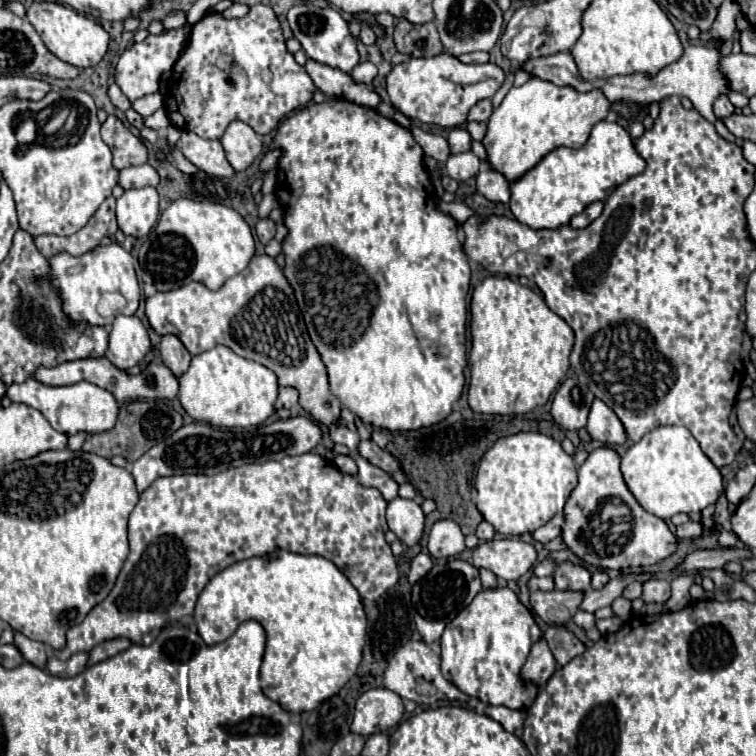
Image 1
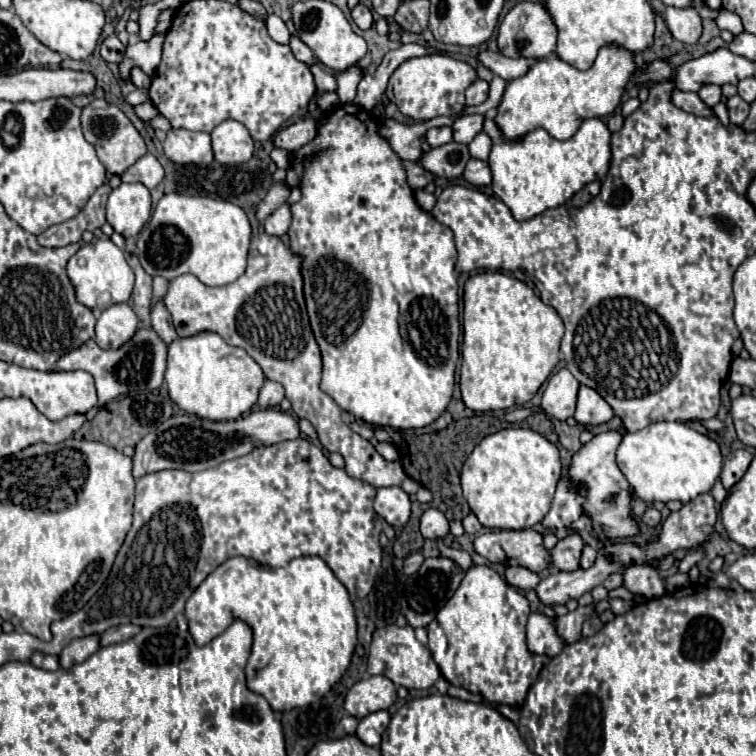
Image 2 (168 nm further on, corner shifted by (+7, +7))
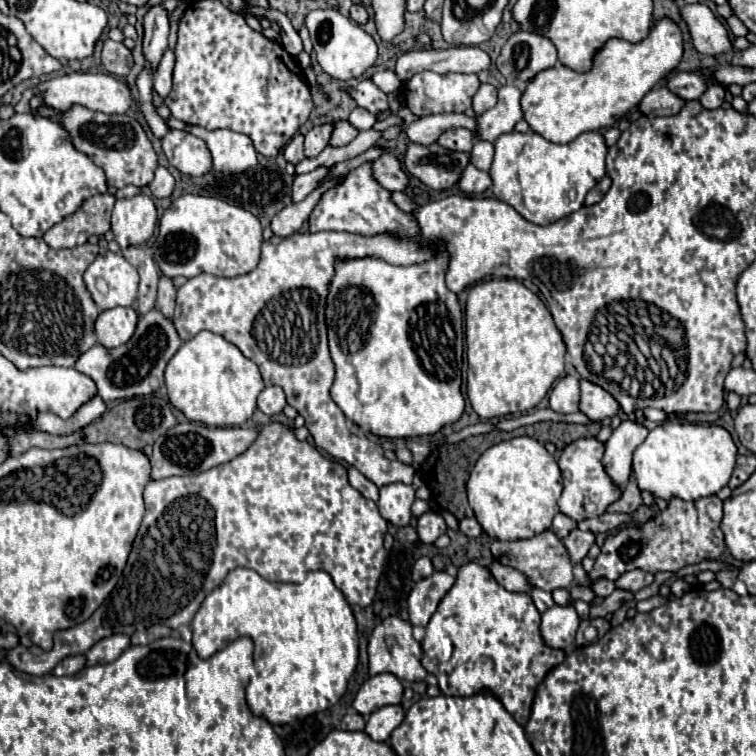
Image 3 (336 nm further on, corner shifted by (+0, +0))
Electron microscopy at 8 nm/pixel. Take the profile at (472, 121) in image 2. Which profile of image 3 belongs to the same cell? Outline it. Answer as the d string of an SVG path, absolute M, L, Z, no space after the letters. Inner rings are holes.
M505 85L499 89L497 105L477 117L475 139L493 143L499 135L509 133L521 119L523 119L521 91L515 85Z

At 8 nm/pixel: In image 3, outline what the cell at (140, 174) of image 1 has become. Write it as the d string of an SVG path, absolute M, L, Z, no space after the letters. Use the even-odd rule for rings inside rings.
M157 167L155 179L149 183L149 189L153 191L153 195L155 195L157 199L171 197L171 193L173 193L173 189L175 189L175 179L173 179L173 175L171 175L165 167Z

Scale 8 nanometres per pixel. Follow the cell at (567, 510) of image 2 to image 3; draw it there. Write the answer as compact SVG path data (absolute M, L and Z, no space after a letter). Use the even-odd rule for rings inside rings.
M581 437L571 441L559 457L559 469L563 473L563 493L559 497L559 511L569 515L573 521L581 521L587 517L599 517L607 511L611 503L621 497L621 489L607 475L601 457L605 443L595 437Z

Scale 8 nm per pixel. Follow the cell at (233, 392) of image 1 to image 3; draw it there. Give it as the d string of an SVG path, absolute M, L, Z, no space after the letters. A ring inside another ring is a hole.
M201 331L179 347L167 363L165 385L171 405L189 421L197 421L207 427L243 425L253 415L257 395L265 387L257 365L225 337L211 331Z

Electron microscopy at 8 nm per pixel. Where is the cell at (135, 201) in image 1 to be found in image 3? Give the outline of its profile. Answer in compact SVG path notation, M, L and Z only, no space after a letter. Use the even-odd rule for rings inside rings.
M147 195L117 199L111 215L111 231L121 247L145 243L157 225L157 209Z

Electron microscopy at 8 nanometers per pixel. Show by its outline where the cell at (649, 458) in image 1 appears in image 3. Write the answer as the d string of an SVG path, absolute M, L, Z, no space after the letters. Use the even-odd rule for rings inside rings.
M665 421L649 431L647 439L637 447L633 455L633 471L639 489L645 489L655 497L679 497L685 501L695 501L699 497L715 495L727 485L735 459L737 447L725 427Z

